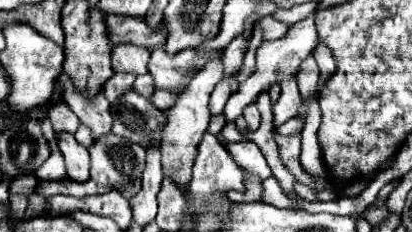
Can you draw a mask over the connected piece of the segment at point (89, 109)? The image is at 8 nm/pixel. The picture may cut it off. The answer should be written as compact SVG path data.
M61 74L61 82L63 82L65 102L79 116L81 124L85 124L91 130L93 142L99 140L101 136L109 134L111 132L111 124L113 124L113 114L111 114L111 106L105 100L105 96L103 94L97 94L95 98L81 96L73 88L73 84L69 82L69 78L65 74Z

